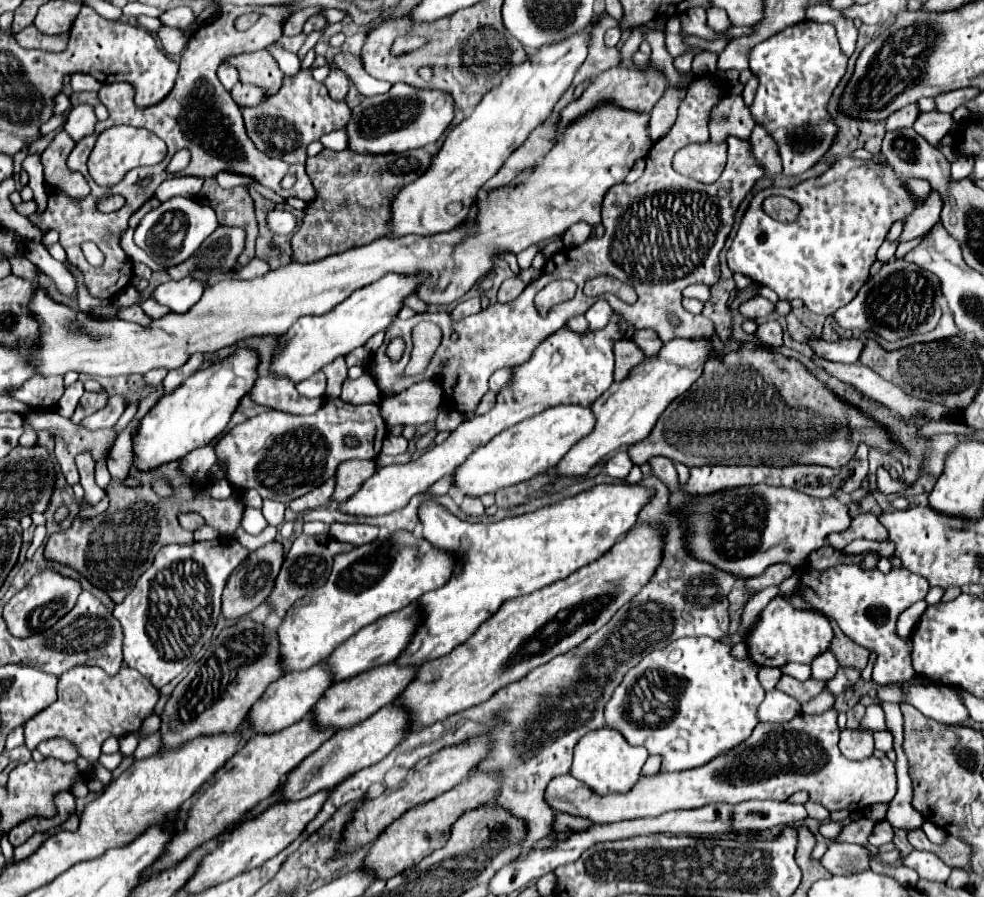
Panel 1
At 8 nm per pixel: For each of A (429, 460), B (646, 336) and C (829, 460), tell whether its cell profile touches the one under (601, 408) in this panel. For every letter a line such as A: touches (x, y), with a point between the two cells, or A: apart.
A: touches (602, 392)
B: touches (655, 354)
C: touches (669, 405)

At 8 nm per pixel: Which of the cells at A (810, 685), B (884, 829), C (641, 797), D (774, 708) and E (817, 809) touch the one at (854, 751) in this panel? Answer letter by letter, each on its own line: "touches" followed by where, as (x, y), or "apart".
A: apart
B: apart
C: touches (846, 756)
D: apart
E: apart

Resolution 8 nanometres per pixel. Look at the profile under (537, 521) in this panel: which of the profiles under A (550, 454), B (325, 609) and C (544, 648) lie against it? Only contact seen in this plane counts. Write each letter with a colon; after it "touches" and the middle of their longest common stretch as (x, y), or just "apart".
A: apart
B: touches (441, 585)
C: touches (523, 595)

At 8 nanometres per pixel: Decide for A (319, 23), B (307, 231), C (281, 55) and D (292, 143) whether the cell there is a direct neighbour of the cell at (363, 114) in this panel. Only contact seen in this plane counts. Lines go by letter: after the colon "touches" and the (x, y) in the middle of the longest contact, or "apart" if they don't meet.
A: apart
B: touches (383, 153)
C: apart
D: touches (349, 119)

